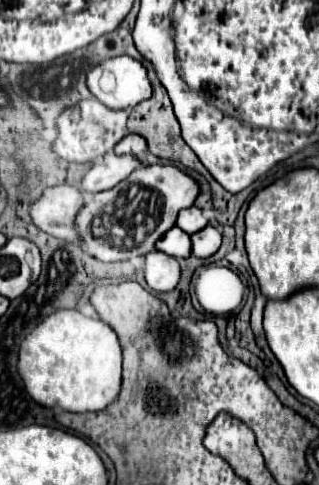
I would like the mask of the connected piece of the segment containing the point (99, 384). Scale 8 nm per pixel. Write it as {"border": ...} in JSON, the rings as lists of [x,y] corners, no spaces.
{"border":[[[58,309],[22,341],[18,373],[30,397],[42,407],[60,407],[72,413],[102,411],[120,393],[120,343],[102,319],[86,317],[78,309]]]}

